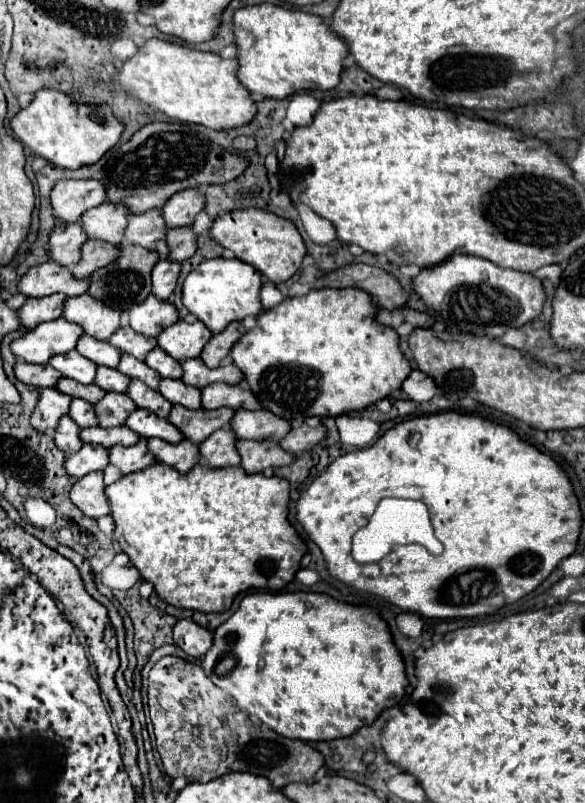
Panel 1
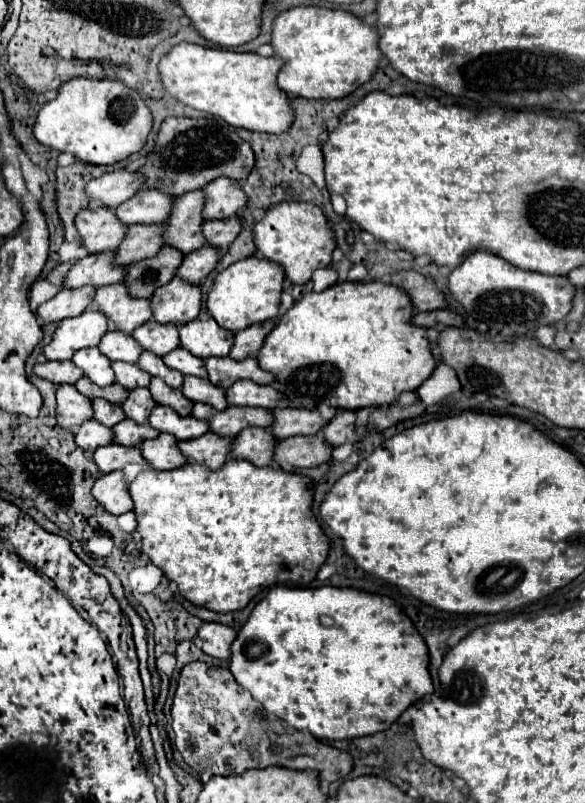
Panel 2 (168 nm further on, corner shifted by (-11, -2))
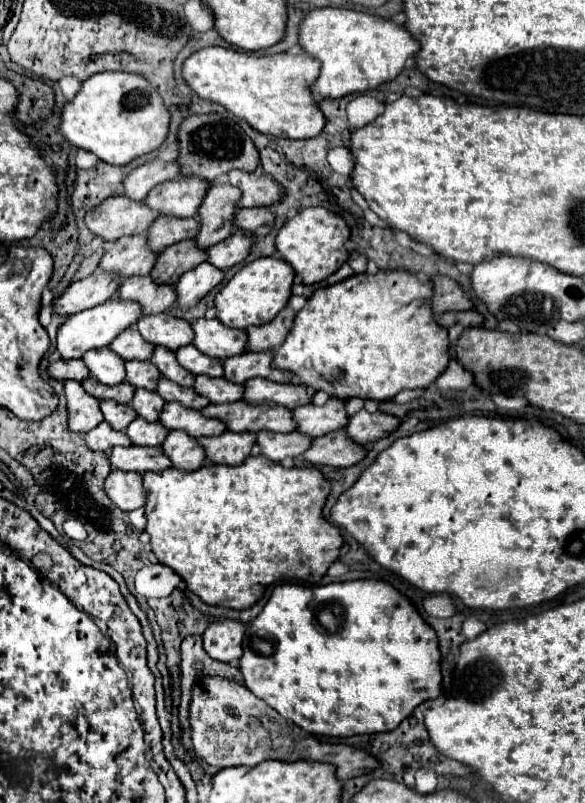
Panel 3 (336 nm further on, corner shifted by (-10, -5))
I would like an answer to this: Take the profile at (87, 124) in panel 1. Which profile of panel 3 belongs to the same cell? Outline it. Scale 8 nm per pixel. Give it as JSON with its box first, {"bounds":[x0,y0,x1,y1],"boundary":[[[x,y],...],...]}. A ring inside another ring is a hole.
{"bounds":[61,71,171,165],"boundary":[[[103,71],[103,73],[89,77],[83,83],[77,97],[65,105],[61,133],[69,143],[73,143],[79,149],[93,151],[101,161],[115,163],[115,165],[127,165],[145,153],[157,151],[161,143],[167,139],[169,123],[171,123],[171,115],[161,95],[143,75],[125,73],[125,71]]]}

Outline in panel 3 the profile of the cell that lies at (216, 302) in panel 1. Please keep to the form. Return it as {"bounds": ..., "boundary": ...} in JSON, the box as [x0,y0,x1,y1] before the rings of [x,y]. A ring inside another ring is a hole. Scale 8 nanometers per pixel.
{"bounds":[215,257,295,329],"boundary":[[[259,257],[251,263],[247,263],[239,273],[233,275],[233,279],[217,293],[215,307],[217,307],[217,319],[223,325],[233,325],[235,329],[247,329],[251,325],[265,325],[271,321],[289,301],[291,297],[291,285],[295,279],[293,267],[277,257]]]}

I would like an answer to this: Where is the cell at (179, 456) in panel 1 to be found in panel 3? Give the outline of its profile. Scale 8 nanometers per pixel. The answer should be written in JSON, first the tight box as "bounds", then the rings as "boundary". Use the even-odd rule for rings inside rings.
{"bounds":[199,431,257,465],"boundary":[[[225,431],[217,437],[203,437],[199,443],[205,447],[207,459],[211,463],[225,463],[225,465],[241,465],[249,453],[253,453],[257,445],[255,433],[233,433]]]}

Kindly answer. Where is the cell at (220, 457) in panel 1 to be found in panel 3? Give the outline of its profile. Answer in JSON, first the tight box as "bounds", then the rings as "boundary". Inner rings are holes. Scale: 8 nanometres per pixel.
{"bounds":[257,431,313,461],"boundary":[[[259,431],[257,433],[257,447],[261,449],[261,455],[265,455],[271,461],[283,461],[285,457],[299,457],[307,447],[311,447],[313,437],[303,435],[299,431],[295,433],[271,433],[271,431]]]}

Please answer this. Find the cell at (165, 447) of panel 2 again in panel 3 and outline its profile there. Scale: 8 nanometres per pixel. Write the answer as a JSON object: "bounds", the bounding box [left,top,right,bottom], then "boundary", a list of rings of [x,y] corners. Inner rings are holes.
{"bounds":[163,429,205,471],"boundary":[[[177,429],[171,431],[163,443],[165,453],[173,461],[173,467],[179,471],[195,471],[205,463],[205,449],[199,445],[199,441],[185,431]]]}

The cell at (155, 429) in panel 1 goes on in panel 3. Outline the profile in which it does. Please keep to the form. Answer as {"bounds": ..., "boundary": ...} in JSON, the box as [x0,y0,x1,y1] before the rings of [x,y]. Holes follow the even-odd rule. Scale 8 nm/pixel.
{"bounds":[159,403,227,437],"boundary":[[[165,403],[159,421],[169,429],[183,429],[191,437],[203,437],[203,435],[213,437],[213,435],[221,435],[227,429],[223,421],[205,417],[201,415],[201,411],[183,407],[179,403]]]}

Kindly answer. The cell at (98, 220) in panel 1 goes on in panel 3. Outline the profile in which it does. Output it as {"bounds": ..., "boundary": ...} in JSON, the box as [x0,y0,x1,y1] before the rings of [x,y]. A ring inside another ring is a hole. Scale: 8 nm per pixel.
{"bounds":[145,175,209,217],"boundary":[[[179,175],[177,179],[165,181],[157,185],[145,199],[149,207],[159,211],[161,215],[175,215],[175,217],[193,217],[197,215],[203,197],[209,191],[209,183],[195,175]]]}

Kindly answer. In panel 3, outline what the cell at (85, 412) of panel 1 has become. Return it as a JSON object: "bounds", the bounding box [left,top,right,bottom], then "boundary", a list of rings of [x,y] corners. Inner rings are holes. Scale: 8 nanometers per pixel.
{"bounds":[101,401,137,429],"boundary":[[[101,401],[101,411],[105,415],[105,421],[113,429],[125,429],[137,417],[131,405],[123,405],[117,401]]]}

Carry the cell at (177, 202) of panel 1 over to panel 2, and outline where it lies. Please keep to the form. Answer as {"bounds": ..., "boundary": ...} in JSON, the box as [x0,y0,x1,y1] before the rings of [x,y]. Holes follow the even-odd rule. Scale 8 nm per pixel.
{"bounds":[202,180,246,222],"boundary":[[[214,180],[212,184],[206,184],[202,190],[204,190],[202,218],[206,222],[236,216],[236,212],[242,210],[246,204],[246,196],[236,180]]]}

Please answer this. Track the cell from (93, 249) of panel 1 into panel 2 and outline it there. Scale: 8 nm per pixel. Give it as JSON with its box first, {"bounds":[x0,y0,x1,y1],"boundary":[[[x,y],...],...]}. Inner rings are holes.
{"bounds":[112,224,160,266],"boundary":[[[156,224],[152,226],[128,226],[112,264],[128,266],[132,262],[140,262],[144,258],[154,256],[160,250],[160,236],[156,236]]]}

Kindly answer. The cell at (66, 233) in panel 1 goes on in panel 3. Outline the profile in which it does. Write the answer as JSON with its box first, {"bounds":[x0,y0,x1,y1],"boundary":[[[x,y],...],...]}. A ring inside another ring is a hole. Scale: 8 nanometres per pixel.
{"bounds":[87,195,161,241],"boundary":[[[111,195],[95,211],[87,213],[87,227],[105,241],[117,241],[125,235],[145,233],[161,213],[147,207],[143,201],[133,201],[127,195]]]}

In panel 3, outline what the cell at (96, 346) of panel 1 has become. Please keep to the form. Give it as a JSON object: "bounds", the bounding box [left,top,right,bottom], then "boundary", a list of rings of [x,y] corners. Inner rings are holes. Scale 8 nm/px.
{"bounds":[109,329,155,361],"boundary":[[[125,329],[111,345],[109,345],[117,355],[121,355],[125,361],[131,361],[131,359],[139,359],[139,361],[147,361],[151,359],[153,355],[153,349],[155,345],[145,341],[139,331],[133,331],[133,329]]]}

